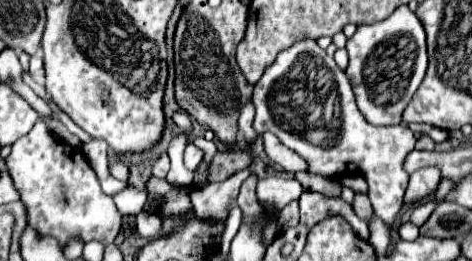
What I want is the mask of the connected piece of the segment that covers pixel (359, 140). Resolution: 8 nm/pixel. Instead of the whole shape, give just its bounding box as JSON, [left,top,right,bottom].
[252,38,416,228]

